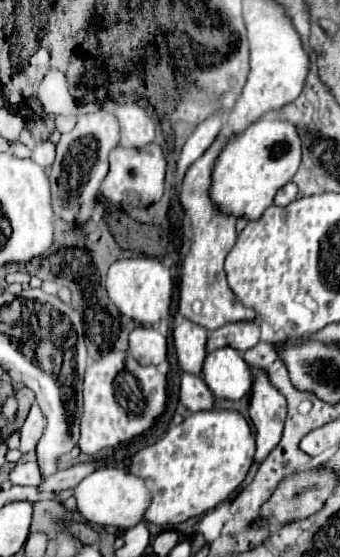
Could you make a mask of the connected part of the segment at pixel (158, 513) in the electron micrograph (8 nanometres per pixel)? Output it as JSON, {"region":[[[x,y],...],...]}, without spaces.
{"region":[[[235,409],[197,411],[185,417],[179,425],[171,425],[159,441],[143,447],[131,457],[129,471],[143,479],[149,479],[155,487],[153,501],[145,513],[145,521],[155,525],[177,525],[213,509],[243,483],[245,475],[253,465],[253,455],[255,455],[255,435],[247,419]]]}

